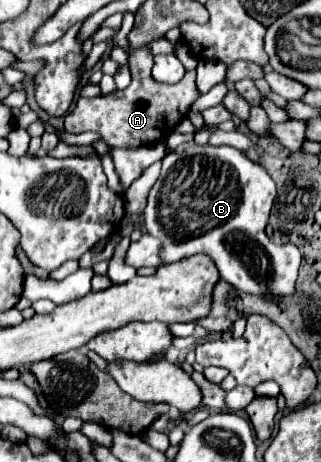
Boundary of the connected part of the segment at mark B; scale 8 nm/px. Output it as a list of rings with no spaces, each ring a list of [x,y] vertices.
[[[202,145],[196,149],[196,155],[178,155],[170,151],[162,159],[162,173],[154,183],[148,207],[144,211],[144,225],[148,235],[160,239],[160,259],[162,263],[174,263],[190,255],[210,255],[214,265],[220,271],[220,277],[228,281],[232,287],[254,293],[254,295],[292,295],[294,283],[298,277],[298,267],[302,261],[300,249],[298,251],[268,251],[270,241],[264,233],[268,223],[274,199],[276,199],[276,183],[268,175],[268,171],[260,165],[250,161],[242,151],[234,147],[214,147]]]

